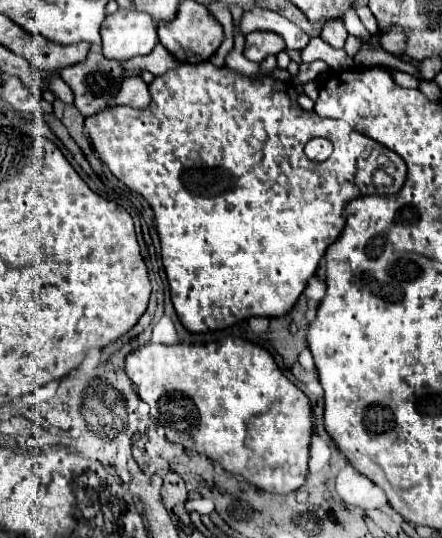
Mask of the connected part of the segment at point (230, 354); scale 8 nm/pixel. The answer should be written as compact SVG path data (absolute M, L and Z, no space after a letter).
M226 338L222 344L174 344L174 346L162 346L162 344L146 344L142 346L138 352L128 354L126 358L126 374L128 378L134 382L138 396L150 406L150 416L156 420L156 424L160 424L166 430L166 438L174 444L184 446L186 450L196 450L204 456L208 456L210 460L218 462L226 472L234 474L234 476L242 476L246 482L254 484L260 490L272 492L272 494L290 494L294 490L298 490L304 482L306 482L306 474L308 474L308 450L310 450L310 442L312 442L312 434L314 434L314 422L312 422L312 404L310 398L296 386L292 384L278 368L278 364L274 362L274 356L252 344L252 342L244 342L238 338Z

